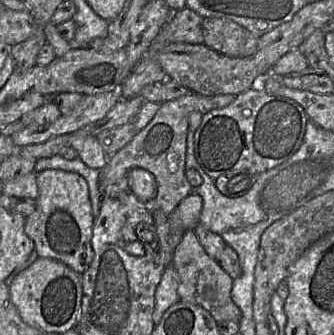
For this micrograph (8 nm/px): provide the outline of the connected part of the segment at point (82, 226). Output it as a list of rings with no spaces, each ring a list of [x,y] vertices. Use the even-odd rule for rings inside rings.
[[[47,169],[36,176],[39,191],[37,207],[26,217],[25,233],[33,240],[39,257],[61,261],[83,274],[94,257],[91,239],[95,217],[92,213],[88,183],[80,174],[60,169]]]

